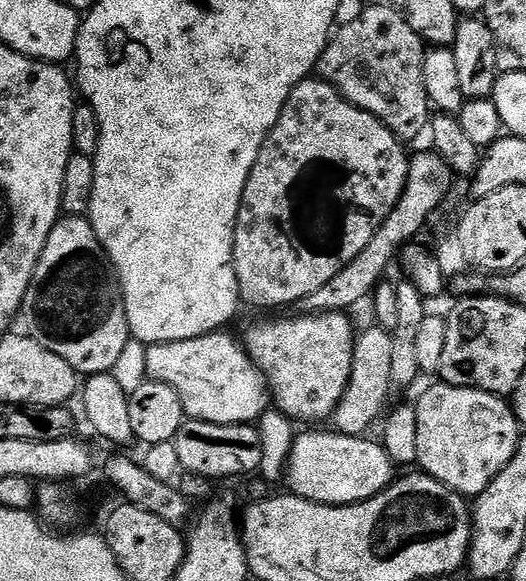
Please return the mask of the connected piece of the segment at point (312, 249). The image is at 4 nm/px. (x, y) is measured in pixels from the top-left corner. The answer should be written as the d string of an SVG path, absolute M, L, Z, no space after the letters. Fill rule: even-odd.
M307 78L296 85L292 94L288 94L288 102L284 102L284 110L280 110L280 118L276 118L276 126L272 126L264 146L260 146L260 154L252 166L252 174L248 174L248 182L244 186L244 194L236 214L232 262L241 303L251 304L254 308L282 308L285 304L297 305L304 298L308 298L308 294L320 290L320 286L332 282L332 278L336 278L336 274L340 274L340 270L348 266L348 262L352 262L352 258L356 258L356 254L360 254L360 250L364 250L368 242L372 242L372 234L380 230L384 218L388 218L396 202L400 202L400 194L406 185L406 175L410 165L408 152L402 148L405 148L403 141L399 140L396 134L392 134L392 130L388 130L384 122L380 122L372 114L360 110L352 102L345 100L328 81L321 78Z

